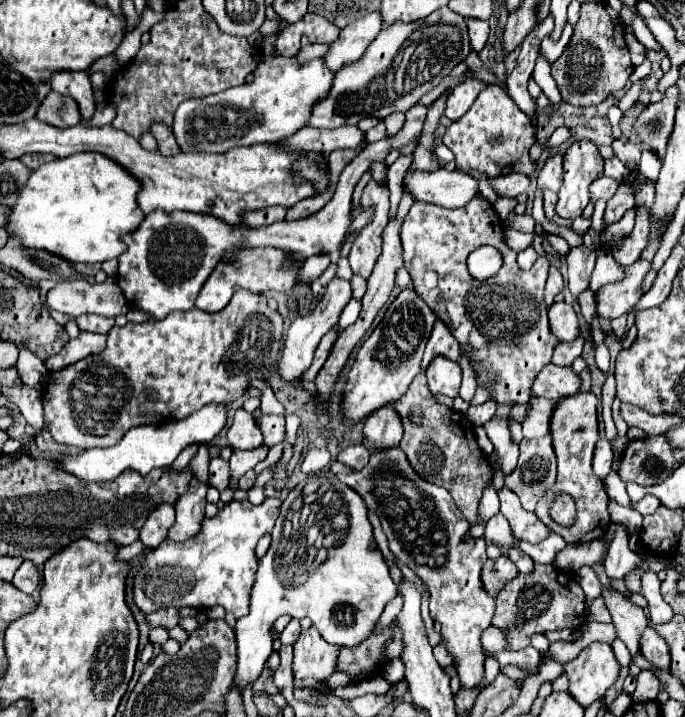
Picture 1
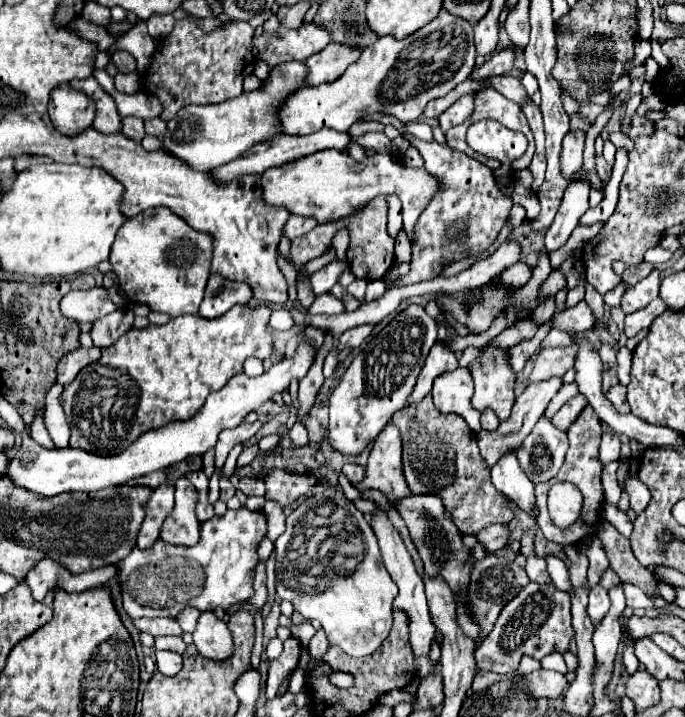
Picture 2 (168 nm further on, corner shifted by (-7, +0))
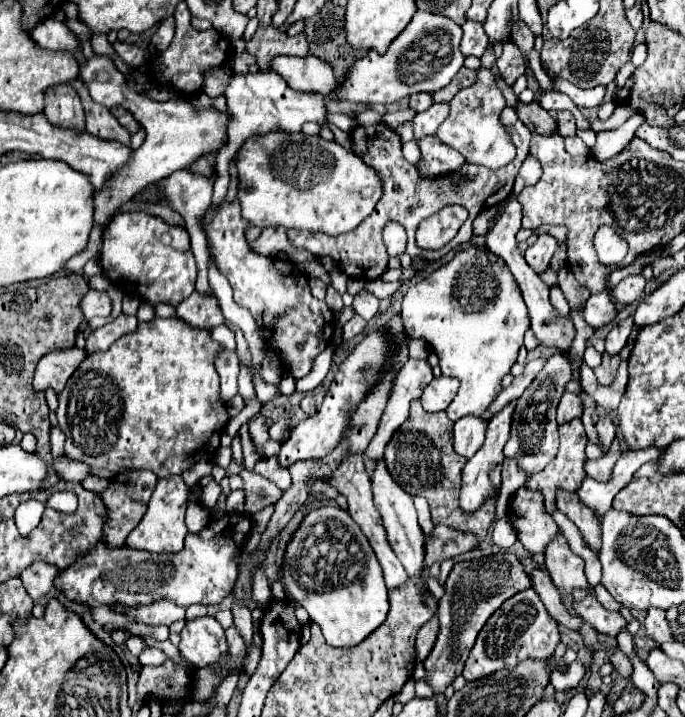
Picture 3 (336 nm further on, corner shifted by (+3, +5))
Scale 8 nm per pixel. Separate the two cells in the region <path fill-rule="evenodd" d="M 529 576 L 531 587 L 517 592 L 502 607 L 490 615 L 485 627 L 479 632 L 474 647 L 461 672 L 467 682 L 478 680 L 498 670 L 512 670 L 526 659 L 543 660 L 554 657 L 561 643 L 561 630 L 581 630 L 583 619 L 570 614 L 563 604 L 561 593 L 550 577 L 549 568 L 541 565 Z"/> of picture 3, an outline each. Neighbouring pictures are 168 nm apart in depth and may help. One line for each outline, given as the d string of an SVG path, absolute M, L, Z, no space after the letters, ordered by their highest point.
M541 565L538 568L534 568L534 570L527 575L529 576L531 587L544 603L548 615L558 622L560 628L563 630L570 629L580 631L583 619L570 614L566 609L566 606L562 600L560 600L561 593L550 577L549 568Z
M532 587L521 590L490 615L485 627L479 632L461 673L467 682L472 682L498 670L512 670L526 659L548 660L554 657L555 650L561 643L561 630L558 622L548 615L536 591Z

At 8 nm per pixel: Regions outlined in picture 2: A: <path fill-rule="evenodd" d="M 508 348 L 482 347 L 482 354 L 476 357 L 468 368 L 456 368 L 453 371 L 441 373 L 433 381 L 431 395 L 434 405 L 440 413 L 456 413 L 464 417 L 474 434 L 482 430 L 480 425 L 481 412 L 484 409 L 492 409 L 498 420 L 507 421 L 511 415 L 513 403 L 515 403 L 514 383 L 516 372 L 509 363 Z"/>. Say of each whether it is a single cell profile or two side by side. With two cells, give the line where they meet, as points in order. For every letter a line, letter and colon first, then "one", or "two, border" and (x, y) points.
A: two, border (467, 368), (474, 385), (470, 404), (480, 412)

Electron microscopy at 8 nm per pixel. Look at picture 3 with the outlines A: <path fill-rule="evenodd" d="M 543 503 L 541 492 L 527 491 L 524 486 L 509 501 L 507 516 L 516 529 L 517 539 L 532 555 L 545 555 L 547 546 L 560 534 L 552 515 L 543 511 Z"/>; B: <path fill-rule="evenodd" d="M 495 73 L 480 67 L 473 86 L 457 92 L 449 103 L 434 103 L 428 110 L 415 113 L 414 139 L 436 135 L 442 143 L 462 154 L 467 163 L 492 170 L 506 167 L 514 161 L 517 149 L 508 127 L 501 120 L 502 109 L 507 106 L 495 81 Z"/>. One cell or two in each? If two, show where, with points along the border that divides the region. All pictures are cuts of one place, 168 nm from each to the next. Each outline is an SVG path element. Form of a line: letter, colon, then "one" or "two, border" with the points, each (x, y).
A: one
B: two, border (449, 103), (448, 114), (437, 127), (436, 134)

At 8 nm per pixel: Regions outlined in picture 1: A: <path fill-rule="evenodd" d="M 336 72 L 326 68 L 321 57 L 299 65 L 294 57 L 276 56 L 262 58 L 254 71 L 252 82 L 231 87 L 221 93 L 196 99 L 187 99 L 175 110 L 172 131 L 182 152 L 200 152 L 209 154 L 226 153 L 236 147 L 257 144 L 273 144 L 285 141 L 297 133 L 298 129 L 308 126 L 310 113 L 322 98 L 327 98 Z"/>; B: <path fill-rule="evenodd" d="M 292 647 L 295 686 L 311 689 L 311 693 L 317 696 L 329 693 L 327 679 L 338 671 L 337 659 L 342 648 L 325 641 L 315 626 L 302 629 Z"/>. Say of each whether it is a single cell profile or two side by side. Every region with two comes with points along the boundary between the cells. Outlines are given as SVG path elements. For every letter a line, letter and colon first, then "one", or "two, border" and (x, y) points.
A: one
B: one

